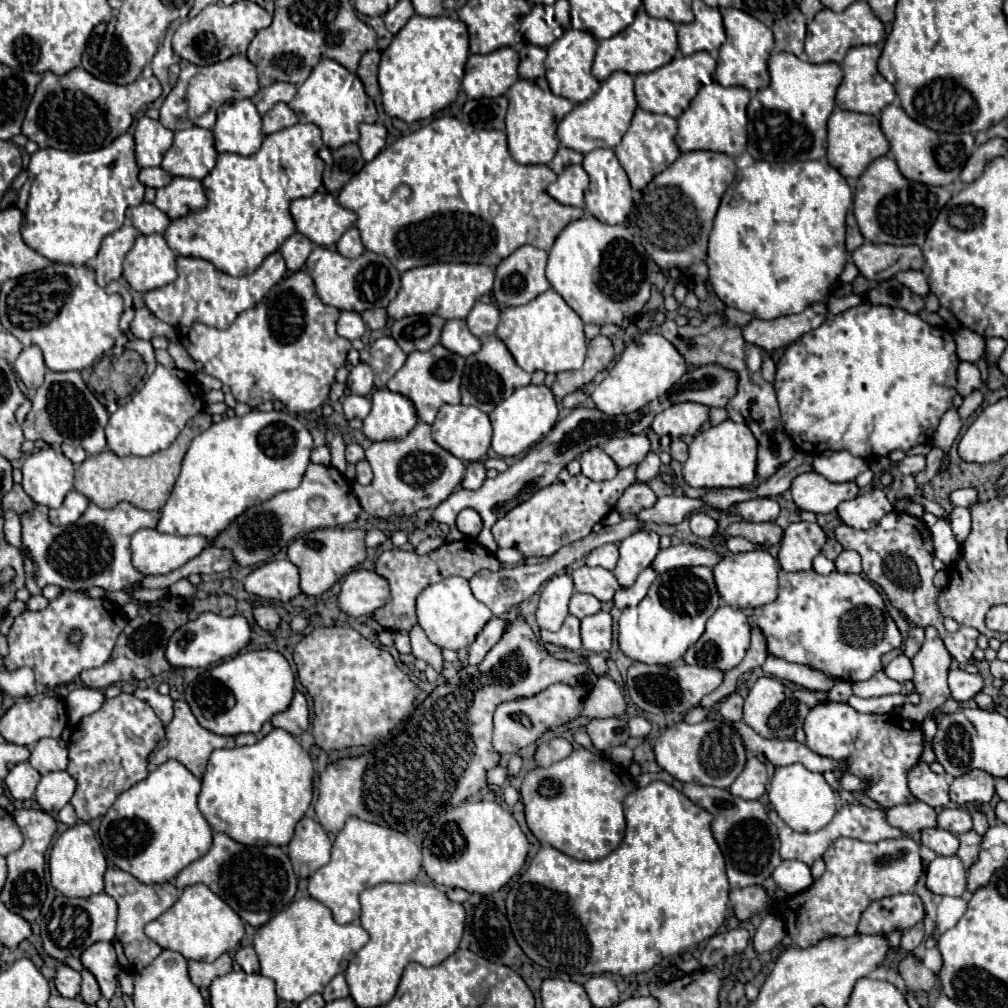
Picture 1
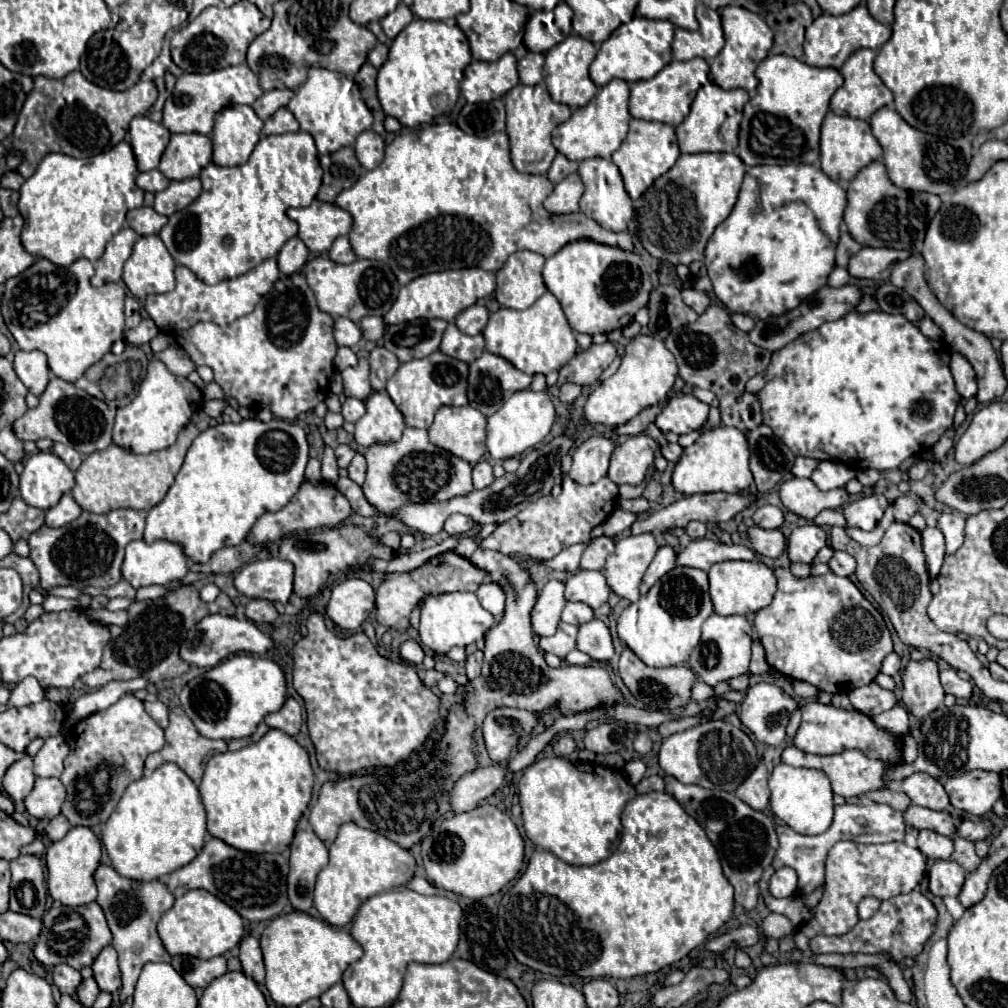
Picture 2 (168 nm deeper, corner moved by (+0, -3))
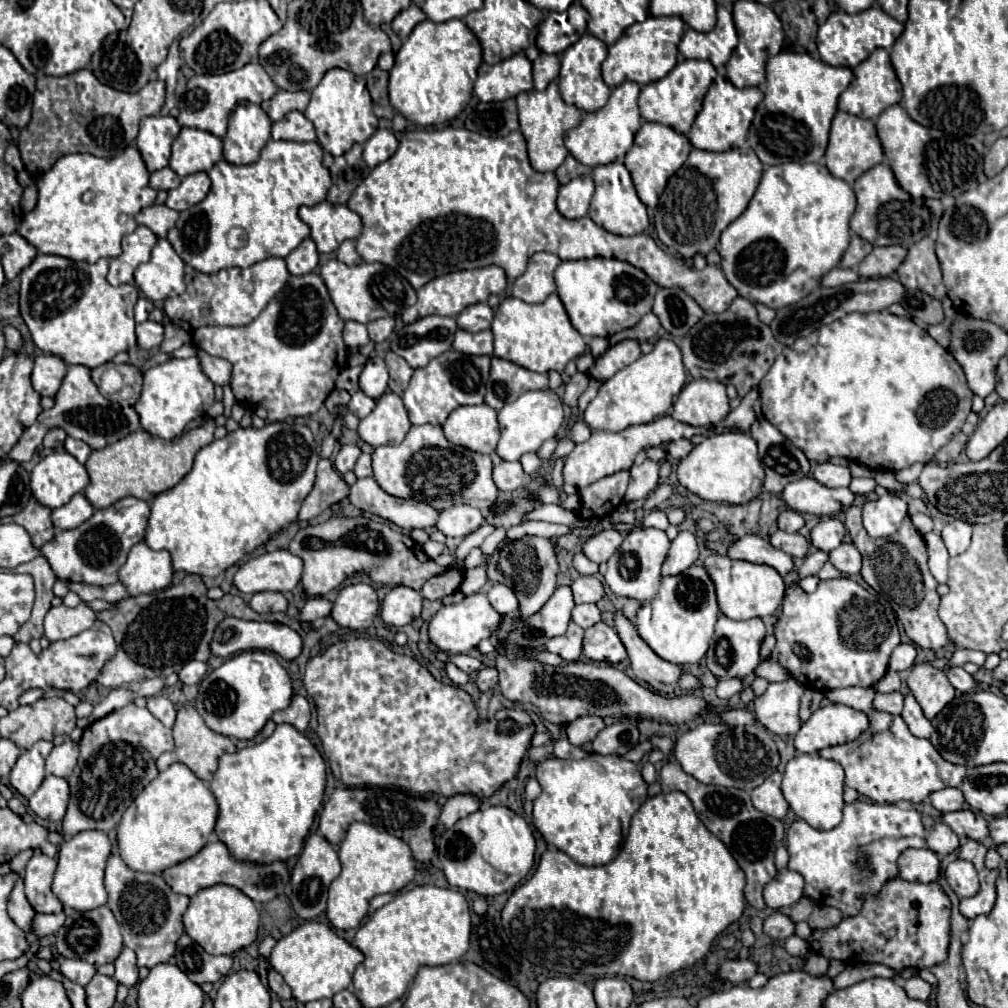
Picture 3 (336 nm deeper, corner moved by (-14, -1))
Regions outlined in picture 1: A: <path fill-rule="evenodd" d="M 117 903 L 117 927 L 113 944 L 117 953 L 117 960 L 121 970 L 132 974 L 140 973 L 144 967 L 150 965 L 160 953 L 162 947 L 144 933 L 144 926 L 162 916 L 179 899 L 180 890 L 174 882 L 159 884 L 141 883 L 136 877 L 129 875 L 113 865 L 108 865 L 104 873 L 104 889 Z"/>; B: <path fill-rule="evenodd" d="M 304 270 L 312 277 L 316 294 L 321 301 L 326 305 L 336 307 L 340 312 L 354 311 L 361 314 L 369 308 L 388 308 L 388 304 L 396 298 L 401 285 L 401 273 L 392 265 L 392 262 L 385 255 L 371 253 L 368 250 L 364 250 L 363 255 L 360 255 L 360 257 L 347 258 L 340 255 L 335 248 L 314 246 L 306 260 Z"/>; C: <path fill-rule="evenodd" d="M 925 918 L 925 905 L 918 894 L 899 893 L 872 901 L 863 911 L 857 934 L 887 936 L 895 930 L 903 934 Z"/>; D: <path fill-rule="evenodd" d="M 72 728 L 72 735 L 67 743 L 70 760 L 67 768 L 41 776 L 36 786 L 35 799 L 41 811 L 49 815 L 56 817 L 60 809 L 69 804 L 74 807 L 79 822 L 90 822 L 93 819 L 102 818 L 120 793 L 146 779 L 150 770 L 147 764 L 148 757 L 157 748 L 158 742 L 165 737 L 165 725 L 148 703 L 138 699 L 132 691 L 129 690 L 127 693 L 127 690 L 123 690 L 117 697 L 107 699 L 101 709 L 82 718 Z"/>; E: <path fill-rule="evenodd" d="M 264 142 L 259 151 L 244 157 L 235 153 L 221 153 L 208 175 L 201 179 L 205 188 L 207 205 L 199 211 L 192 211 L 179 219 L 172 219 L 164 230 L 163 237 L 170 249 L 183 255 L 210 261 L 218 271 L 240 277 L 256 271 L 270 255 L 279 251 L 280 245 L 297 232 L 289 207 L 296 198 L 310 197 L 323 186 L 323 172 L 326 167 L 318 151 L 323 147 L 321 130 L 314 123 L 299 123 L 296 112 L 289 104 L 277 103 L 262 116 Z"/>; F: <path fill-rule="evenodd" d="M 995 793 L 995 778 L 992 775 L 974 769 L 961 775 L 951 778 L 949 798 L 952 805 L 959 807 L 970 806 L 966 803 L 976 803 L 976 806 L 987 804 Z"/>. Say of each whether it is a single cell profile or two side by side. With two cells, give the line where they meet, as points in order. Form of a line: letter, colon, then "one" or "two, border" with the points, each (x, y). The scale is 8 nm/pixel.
A: one
B: one
C: one
D: two, border (64, 770), (75, 782), (75, 789), (69, 799), (69, 803)
E: two, border (298, 123), (296, 122), (268, 133), (265, 136)
F: one

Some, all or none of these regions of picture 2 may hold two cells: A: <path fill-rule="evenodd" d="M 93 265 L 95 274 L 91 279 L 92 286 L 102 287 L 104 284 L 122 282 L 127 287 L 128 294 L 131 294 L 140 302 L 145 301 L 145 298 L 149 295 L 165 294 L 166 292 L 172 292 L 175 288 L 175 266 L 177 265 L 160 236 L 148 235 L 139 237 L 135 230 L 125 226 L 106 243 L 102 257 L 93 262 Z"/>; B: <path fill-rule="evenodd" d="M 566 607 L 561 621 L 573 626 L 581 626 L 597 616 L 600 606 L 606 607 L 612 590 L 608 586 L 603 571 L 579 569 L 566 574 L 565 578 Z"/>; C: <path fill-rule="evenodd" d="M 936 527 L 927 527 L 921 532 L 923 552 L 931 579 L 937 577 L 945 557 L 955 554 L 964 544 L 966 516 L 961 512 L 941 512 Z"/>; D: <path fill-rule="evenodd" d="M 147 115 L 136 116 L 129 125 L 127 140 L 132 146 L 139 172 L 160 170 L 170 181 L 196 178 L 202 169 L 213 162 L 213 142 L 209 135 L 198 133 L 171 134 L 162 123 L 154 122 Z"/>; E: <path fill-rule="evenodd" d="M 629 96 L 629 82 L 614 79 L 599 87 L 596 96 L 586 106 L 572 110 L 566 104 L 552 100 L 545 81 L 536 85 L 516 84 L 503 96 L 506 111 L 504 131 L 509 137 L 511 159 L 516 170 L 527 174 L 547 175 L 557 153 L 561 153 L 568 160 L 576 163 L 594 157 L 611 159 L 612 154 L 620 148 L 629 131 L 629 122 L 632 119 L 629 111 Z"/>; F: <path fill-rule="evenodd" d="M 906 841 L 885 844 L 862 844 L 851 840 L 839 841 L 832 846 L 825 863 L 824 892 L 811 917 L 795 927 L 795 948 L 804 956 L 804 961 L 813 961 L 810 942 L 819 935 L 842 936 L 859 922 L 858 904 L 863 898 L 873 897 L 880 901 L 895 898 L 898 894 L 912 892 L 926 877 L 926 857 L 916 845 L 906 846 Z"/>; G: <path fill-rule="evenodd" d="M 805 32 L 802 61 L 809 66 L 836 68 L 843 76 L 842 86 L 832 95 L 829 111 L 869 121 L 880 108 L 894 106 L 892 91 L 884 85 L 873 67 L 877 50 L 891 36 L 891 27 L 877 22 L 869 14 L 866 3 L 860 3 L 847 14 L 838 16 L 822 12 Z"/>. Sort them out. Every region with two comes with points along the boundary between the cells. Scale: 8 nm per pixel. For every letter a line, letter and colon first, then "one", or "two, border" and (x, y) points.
A: two, border (139, 237), (133, 244), (130, 255), (123, 263), (120, 278), (122, 281)
B: two, border (567, 601), (583, 601), (596, 612)
C: two, border (936, 527), (943, 534), (946, 555)
D: two, border (171, 134), (161, 154), (157, 168)
E: two, border (572, 110), (569, 117), (551, 132), (551, 143), (557, 152)
F: one
G: two, border (876, 51), (870, 47), (859, 47), (843, 62), (839, 69)

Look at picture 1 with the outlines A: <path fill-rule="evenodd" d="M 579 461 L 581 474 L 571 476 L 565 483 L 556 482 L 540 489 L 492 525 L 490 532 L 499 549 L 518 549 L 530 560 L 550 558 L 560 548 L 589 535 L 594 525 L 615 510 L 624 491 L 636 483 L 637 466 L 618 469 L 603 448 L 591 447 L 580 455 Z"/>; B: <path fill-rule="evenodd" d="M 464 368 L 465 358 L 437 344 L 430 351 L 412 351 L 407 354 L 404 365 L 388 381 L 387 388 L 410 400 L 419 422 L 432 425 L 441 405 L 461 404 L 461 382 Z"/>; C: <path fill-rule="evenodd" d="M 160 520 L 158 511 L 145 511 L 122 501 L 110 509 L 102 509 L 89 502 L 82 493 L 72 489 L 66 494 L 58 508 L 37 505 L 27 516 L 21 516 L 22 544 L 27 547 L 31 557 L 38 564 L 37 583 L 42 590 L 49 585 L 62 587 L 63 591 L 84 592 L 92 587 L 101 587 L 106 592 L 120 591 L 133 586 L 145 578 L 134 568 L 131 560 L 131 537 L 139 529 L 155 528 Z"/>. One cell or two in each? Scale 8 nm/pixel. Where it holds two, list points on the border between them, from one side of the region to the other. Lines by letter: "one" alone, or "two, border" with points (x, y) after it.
A: two, border (619, 469), (611, 478), (596, 481), (580, 474)
B: one
C: two, border (89, 502), (80, 516), (64, 525), (57, 525), (48, 518), (49, 508)

